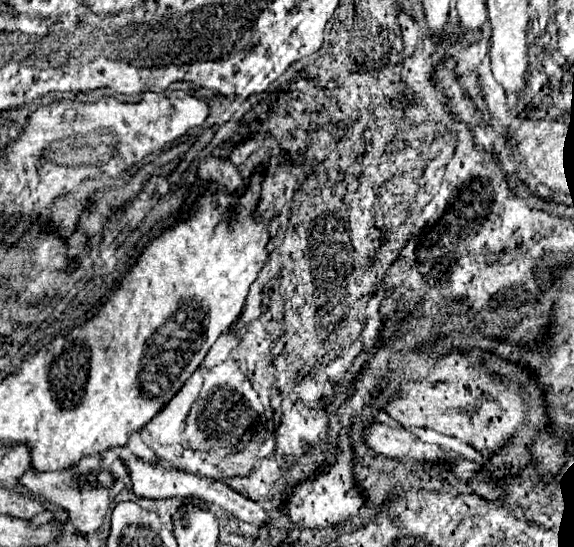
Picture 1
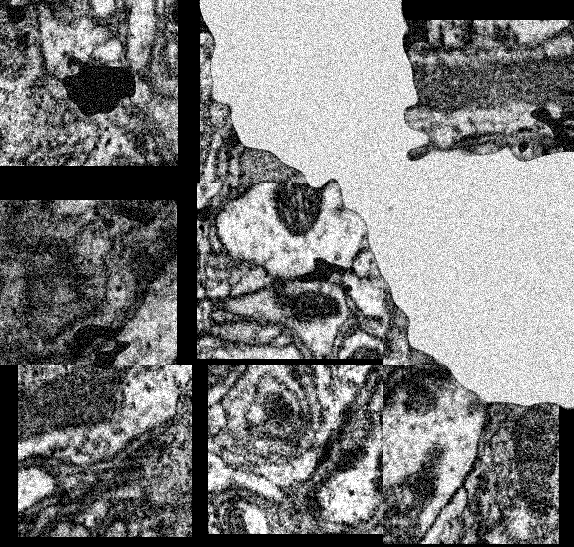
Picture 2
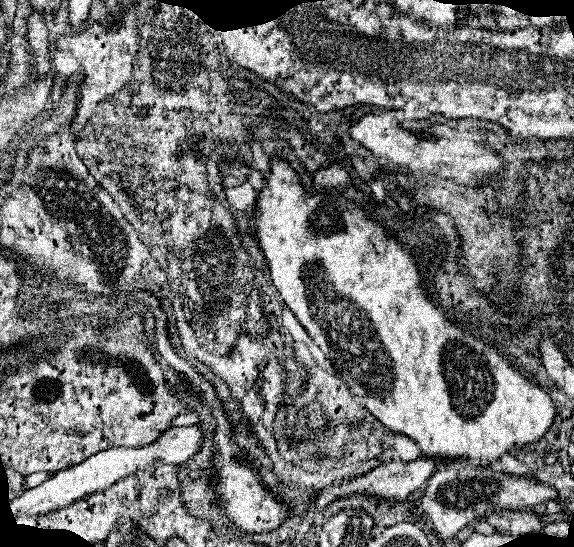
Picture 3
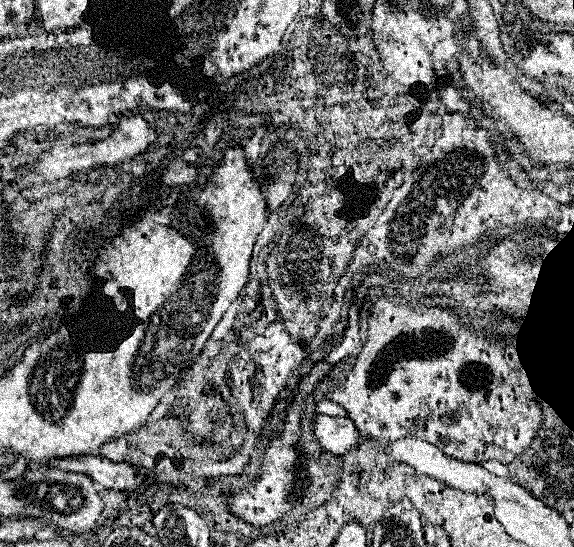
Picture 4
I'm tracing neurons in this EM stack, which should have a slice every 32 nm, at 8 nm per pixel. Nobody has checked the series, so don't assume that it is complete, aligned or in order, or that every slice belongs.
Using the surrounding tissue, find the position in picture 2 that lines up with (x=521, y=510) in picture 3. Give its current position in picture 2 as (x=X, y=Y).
(x=248, y=321)

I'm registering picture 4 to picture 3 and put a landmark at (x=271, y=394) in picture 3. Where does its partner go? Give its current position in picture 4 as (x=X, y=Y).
(x=251, y=390)

